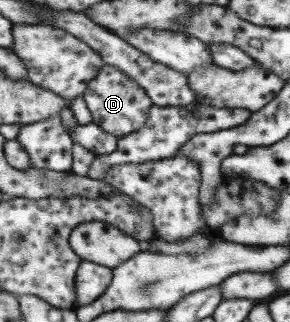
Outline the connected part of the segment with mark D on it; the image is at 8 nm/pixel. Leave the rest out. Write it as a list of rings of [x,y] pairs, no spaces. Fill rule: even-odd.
[[[106,64],[99,69],[92,80],[89,80],[81,97],[90,111],[91,123],[118,138],[130,134],[144,125],[148,118],[149,108],[153,105],[137,81],[120,72],[115,66]]]

